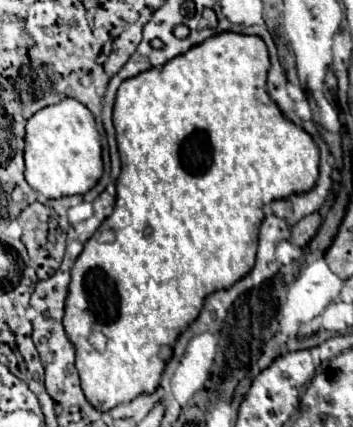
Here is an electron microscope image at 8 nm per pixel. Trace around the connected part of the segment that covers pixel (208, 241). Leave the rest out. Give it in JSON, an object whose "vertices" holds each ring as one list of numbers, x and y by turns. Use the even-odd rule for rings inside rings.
{"vertices":[[220,32,216,36,206,38,202,44,192,46,188,52,168,60,162,68,150,68,140,72,138,76,126,78,116,96,114,104,114,128,116,128,116,140,118,140,118,152,122,160,122,174,116,182,116,206,112,216,104,220,104,226,114,228,116,240,112,244,96,244,94,238,90,238,84,244,84,250,76,258,72,266,72,280,68,286,68,298,66,298,66,314,64,314,64,328,70,338,70,342,76,348,76,368,80,374,82,390,88,402,98,410,110,410,120,402,132,400,134,396,140,396,142,392,154,392,160,382,160,374,166,366,166,362,160,358,162,346,174,346,174,340,180,332,188,328,192,320,198,318,198,312,204,304,206,294,228,288,234,284,234,280,240,280,250,272,256,258,256,246,258,246,258,228,264,220,262,208,270,204,272,200,278,200,282,196,290,196,290,192,306,192,306,188,314,186,314,180,318,178,318,146,312,140,312,136,290,122,278,108,278,104,268,96,266,92,266,74,270,68,268,60,268,48,260,36,248,36,248,34,236,34,236,32],[92,330,100,330,106,336,106,350,98,352,92,348,88,336]]}

